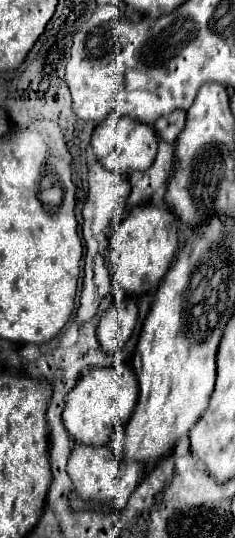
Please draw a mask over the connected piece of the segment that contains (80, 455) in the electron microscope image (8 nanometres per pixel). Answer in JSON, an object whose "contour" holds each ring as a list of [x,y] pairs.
{"contour":[[[74,445],[72,455],[68,459],[68,471],[74,479],[76,493],[86,501],[100,501],[110,503],[116,509],[122,509],[132,495],[132,491],[138,487],[142,477],[142,465],[140,463],[126,463],[122,461],[108,445]]]}

